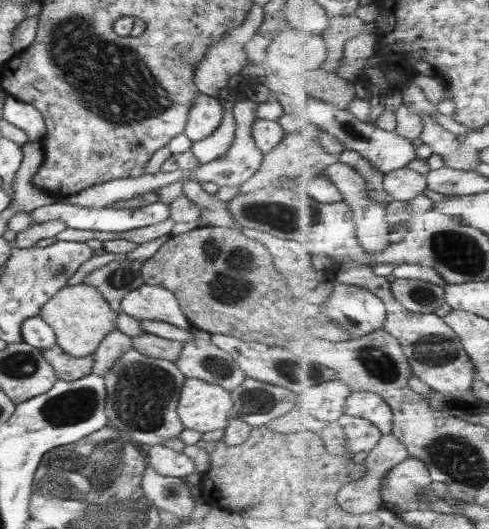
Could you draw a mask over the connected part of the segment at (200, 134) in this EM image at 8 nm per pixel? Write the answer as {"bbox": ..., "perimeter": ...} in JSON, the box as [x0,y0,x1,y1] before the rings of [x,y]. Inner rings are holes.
{"bbox":[184,93,225,142],"perimeter":[[[201,93],[190,109],[184,134],[192,142],[200,142],[211,137],[222,124],[225,110],[220,102]]]}

